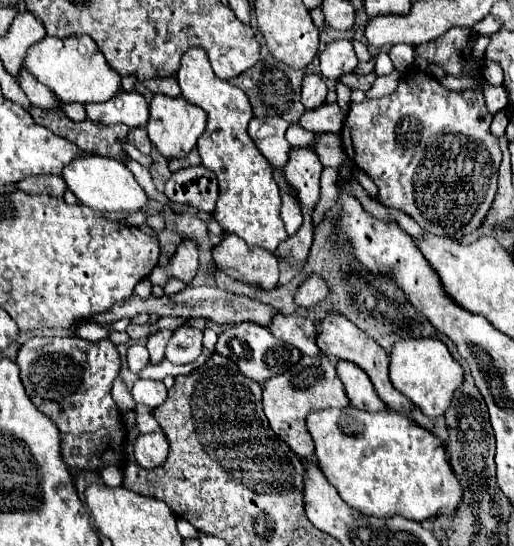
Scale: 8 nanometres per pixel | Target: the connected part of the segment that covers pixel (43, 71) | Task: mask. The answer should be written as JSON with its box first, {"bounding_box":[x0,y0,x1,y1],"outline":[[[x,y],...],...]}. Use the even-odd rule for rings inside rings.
{"bounding_box":[23,35,121,103],"outline":[[[87,35],[67,39],[43,37],[29,47],[23,59],[23,69],[27,69],[39,83],[47,85],[63,103],[101,103],[121,91],[121,75],[109,69],[101,51]]]}

